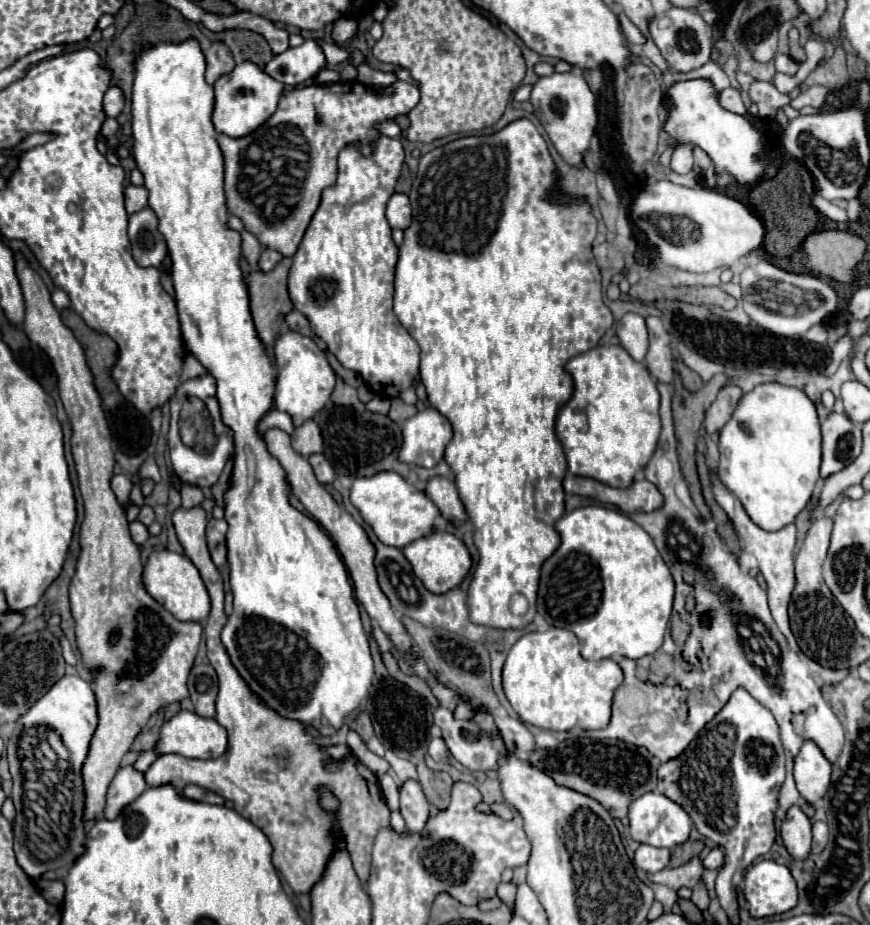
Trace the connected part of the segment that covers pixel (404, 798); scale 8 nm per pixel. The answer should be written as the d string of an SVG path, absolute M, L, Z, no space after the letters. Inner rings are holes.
M405 780L401 790L401 816L405 818L405 824L407 824L407 830L409 832L421 832L423 826L425 826L425 820L431 812L431 804L427 802L425 794L423 794L423 788L417 780Z

